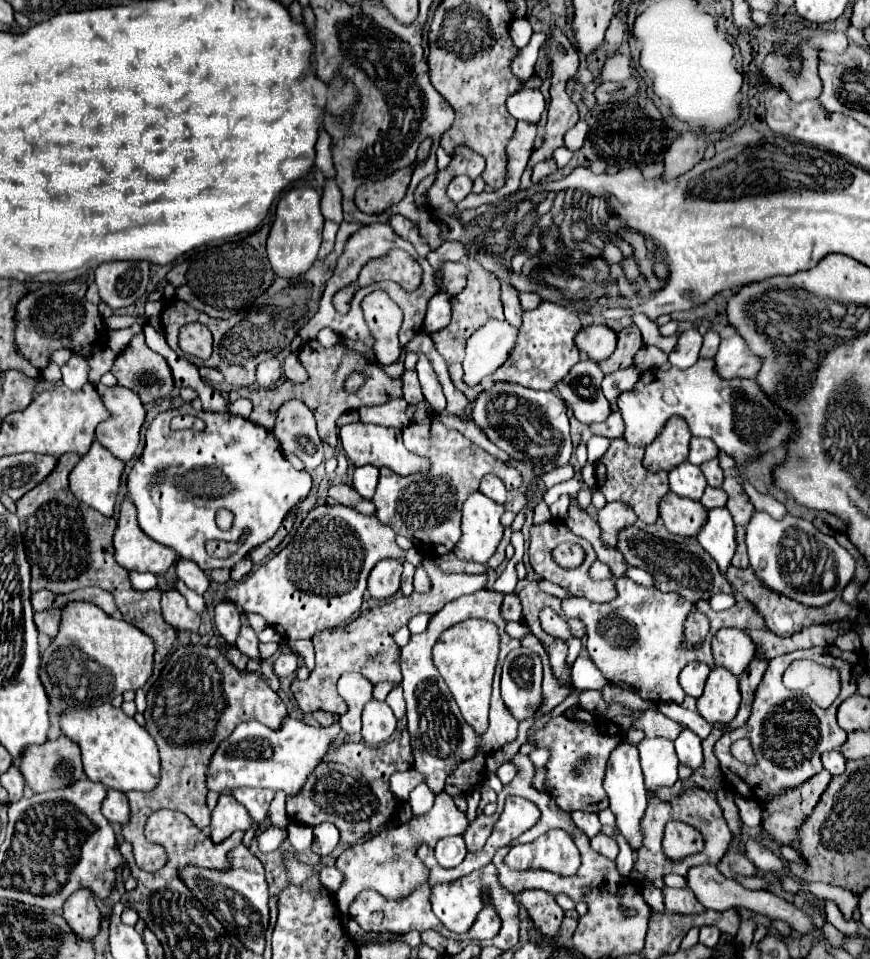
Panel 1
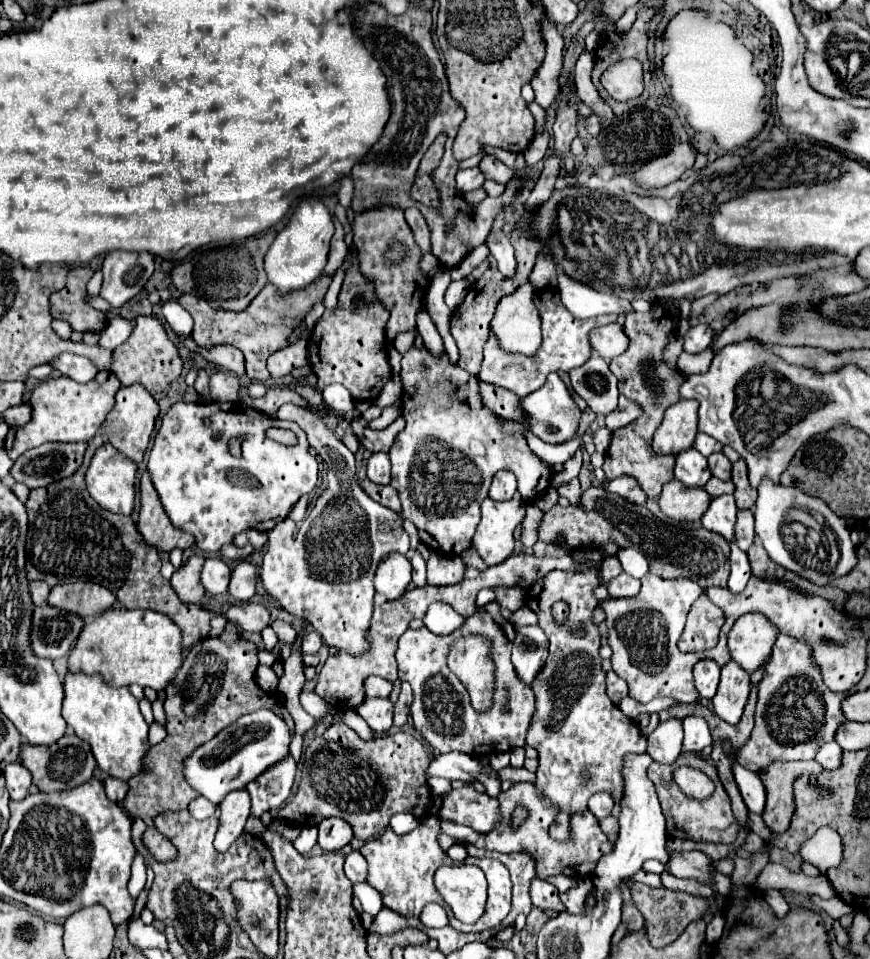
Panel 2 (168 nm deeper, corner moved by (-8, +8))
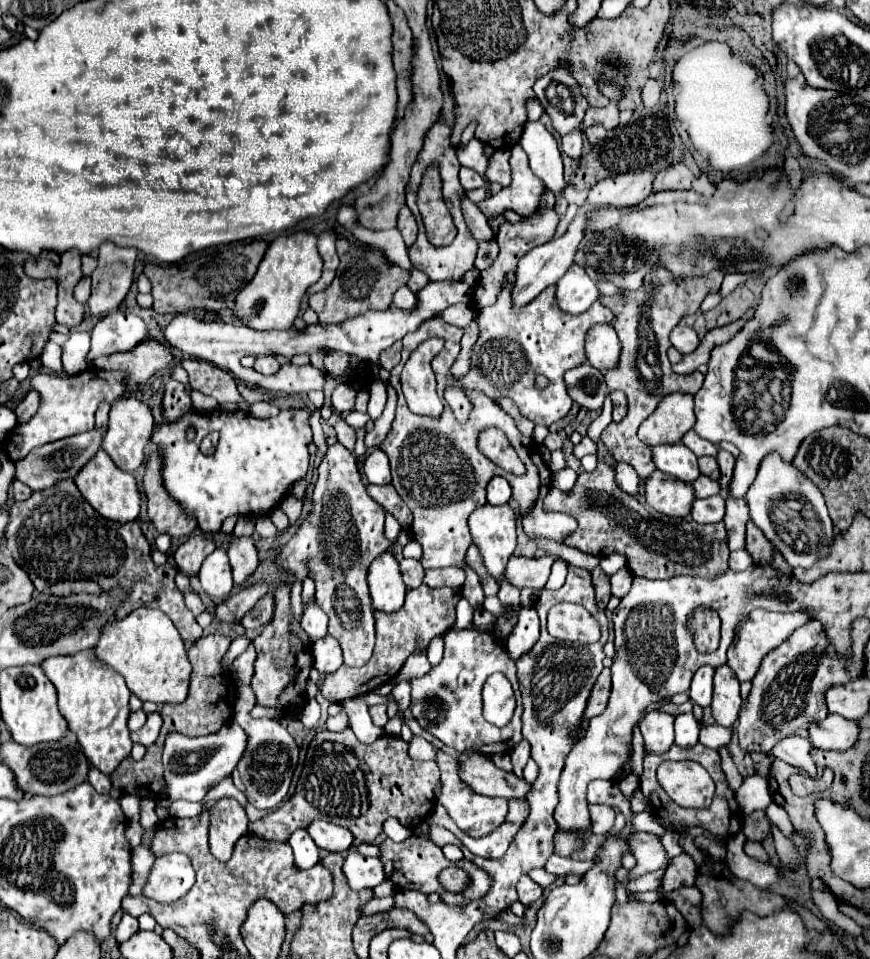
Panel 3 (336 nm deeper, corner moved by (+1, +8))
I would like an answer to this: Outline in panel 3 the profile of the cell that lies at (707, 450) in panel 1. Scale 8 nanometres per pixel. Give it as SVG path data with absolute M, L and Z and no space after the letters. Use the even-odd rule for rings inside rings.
M689 430L689 432L681 438L681 442L683 442L685 446L689 446L695 456L717 456L715 444L711 444L709 440L703 440L703 438L697 436L693 430Z

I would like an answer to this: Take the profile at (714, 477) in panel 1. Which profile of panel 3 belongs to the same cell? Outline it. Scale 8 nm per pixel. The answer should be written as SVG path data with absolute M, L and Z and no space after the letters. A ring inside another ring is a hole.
M709 456L699 458L699 470L701 470L701 474L705 474L709 478L719 480L719 466L717 466L715 458L709 458Z

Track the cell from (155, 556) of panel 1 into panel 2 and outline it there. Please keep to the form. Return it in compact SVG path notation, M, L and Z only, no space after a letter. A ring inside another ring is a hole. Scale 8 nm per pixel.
M146 472L142 474L140 482L140 512L136 528L144 542L158 552L172 552L176 548L188 550L194 544L194 538L190 534L176 530L168 522L168 516L164 514L164 508L160 506L158 494Z

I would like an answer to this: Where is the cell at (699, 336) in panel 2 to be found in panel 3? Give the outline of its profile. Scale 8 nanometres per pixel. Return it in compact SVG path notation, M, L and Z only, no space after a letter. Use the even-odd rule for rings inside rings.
M679 324L671 332L671 344L681 352L681 354L691 354L699 346L699 338L693 328Z

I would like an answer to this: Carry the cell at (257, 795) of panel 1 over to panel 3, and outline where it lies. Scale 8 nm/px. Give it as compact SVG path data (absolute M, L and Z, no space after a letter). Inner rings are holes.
M235 708L235 720L237 724L245 730L247 734L247 748L243 758L239 760L235 772L239 774L243 786L245 786L245 796L255 808L271 810L283 802L287 796L295 766L299 762L299 746L293 740L293 736L287 732L285 726L281 726L277 720L271 718L251 718L249 710L251 708Z

